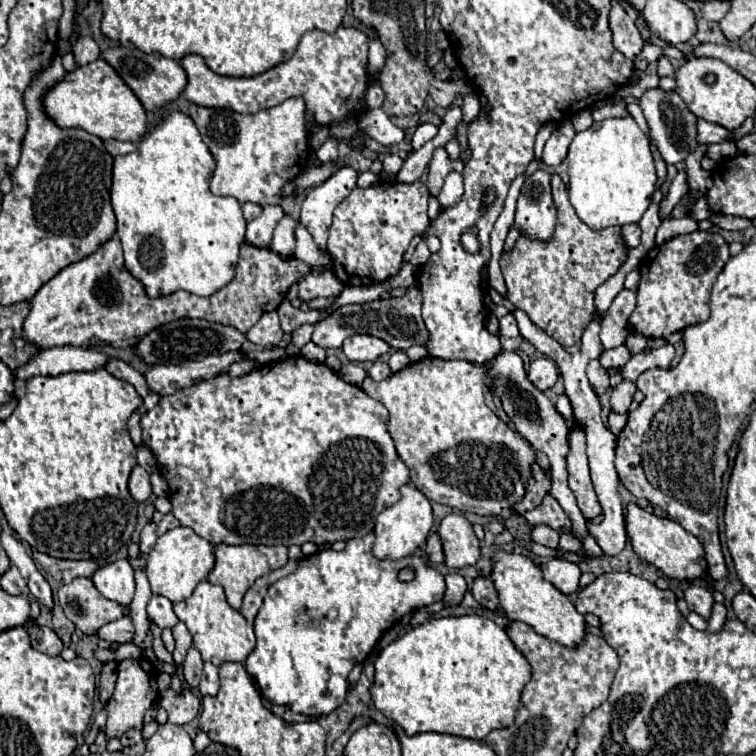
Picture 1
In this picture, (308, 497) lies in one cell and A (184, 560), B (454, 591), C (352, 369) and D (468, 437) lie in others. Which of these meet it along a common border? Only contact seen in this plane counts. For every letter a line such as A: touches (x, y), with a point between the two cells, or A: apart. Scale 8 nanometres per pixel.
A: touches (198, 534)
B: apart
C: touches (346, 380)
D: touches (387, 430)

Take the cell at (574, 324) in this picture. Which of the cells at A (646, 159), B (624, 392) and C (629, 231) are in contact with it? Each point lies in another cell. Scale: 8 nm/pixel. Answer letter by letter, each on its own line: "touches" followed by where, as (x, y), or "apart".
A: touches (582, 220)
B: apart
C: touches (623, 238)

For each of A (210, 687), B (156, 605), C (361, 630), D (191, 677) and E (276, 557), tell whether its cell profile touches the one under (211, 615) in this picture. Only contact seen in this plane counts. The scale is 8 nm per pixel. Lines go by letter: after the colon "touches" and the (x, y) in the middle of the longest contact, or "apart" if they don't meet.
A: touches (211, 663)
B: touches (175, 613)
C: touches (255, 643)
D: touches (199, 652)
E: touches (224, 593)

